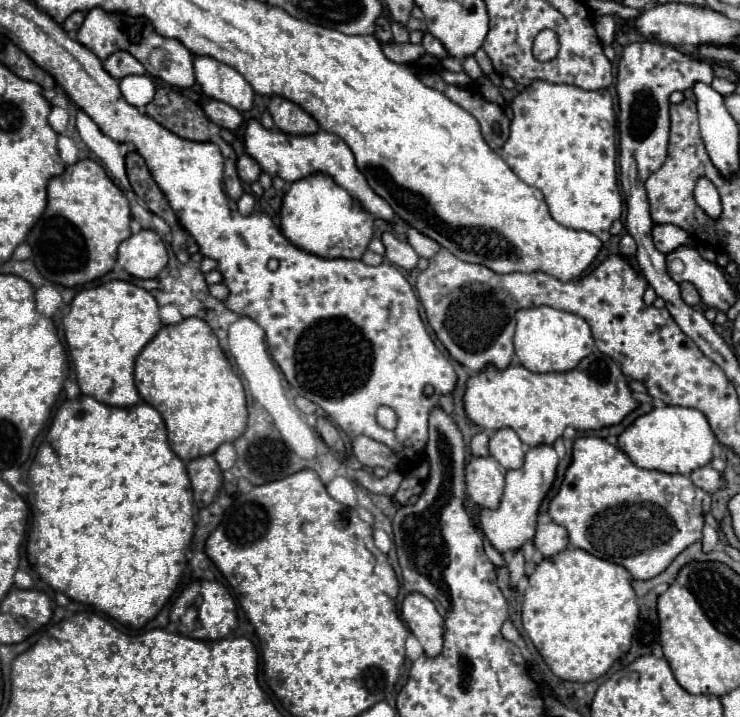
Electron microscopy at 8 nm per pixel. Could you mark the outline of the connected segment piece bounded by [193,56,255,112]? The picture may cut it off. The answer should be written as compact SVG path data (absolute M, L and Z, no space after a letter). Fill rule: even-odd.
M195 56L195 78L203 88L203 94L233 106L239 112L253 108L251 84L231 66L217 62L209 56Z

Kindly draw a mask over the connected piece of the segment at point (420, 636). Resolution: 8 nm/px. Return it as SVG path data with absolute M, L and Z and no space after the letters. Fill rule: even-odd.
M409 592L401 604L401 616L427 656L437 656L443 648L443 618L435 604L421 592Z

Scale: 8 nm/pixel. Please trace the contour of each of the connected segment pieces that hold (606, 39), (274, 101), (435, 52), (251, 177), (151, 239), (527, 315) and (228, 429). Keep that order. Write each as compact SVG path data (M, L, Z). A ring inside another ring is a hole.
M599 16L599 18L595 18L595 30L597 30L597 36L599 36L601 44L609 46L613 42L613 36L615 36L613 16Z
M279 96L271 98L269 114L273 116L275 128L285 132L285 134L307 136L307 134L315 134L319 130L317 120L313 116L309 116L297 104L293 104L293 102L285 100L285 98L279 98Z
M429 32L425 34L425 38L423 38L423 48L425 48L425 52L427 54L431 54L431 56L435 56L435 58L449 58L449 54L447 54L447 50L443 48L443 44L439 42L439 40L435 40L435 36L431 36Z
M243 154L237 160L237 170L239 170L241 180L245 180L245 182L255 182L259 178L259 174L261 174L261 166L249 154Z
M153 230L131 234L119 246L117 262L135 278L157 278L167 266L167 248Z
M551 306L527 308L517 312L517 332L515 332L515 356L517 362L529 372L569 372L589 356L593 350L593 336L589 324L571 312L563 312Z
M185 318L179 324L163 326L137 356L135 384L141 398L163 416L169 446L181 460L193 460L199 456L213 454L223 442L237 440L247 428L247 406L243 384L239 376L233 372L233 366L229 364L225 352L221 350L217 336L209 328L209 324L201 318Z

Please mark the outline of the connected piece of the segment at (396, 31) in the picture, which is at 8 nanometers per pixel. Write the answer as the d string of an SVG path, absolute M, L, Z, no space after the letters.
M395 20L391 22L391 32L393 32L393 40L395 40L395 42L399 42L399 44L407 44L407 42L409 42L409 32L407 32L407 28L401 26L401 24L397 24Z

